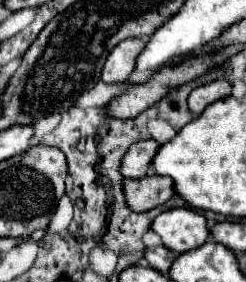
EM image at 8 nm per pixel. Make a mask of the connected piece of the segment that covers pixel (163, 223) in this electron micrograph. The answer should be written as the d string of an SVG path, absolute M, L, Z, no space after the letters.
M173 208L159 214L153 220L151 230L157 232L163 244L177 254L193 250L209 238L205 216L191 208Z

